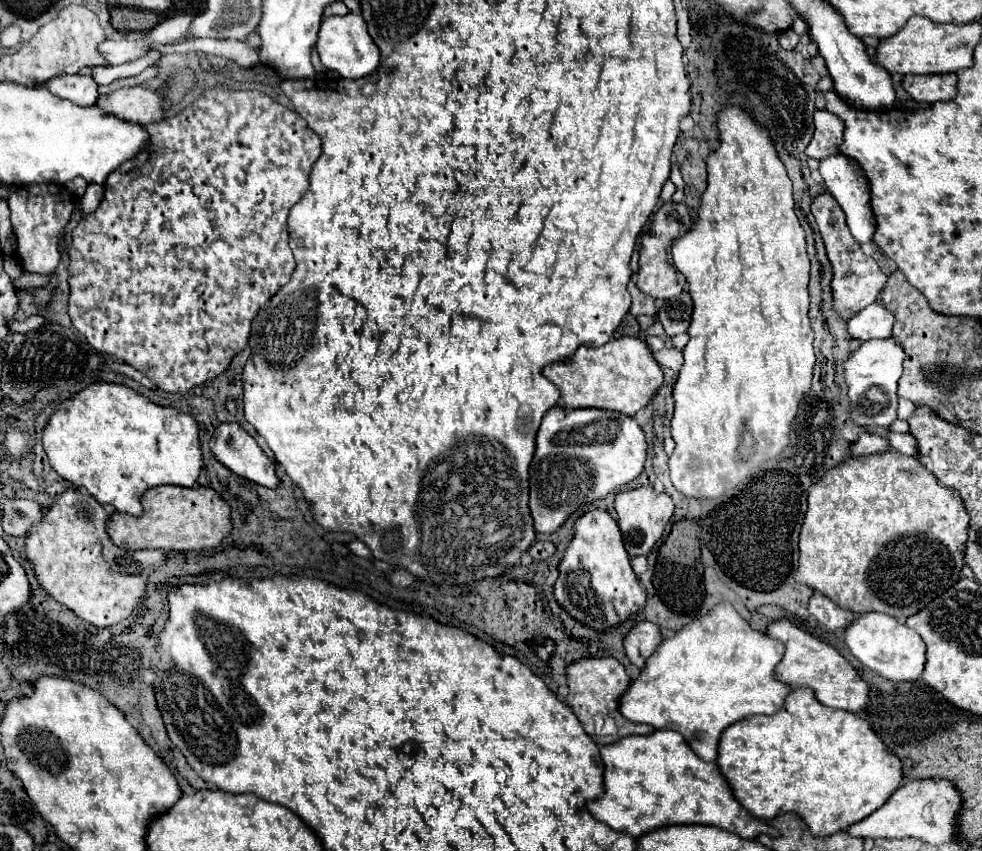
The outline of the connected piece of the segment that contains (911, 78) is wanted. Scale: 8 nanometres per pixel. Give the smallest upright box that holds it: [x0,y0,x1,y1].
[902,75,958,103]

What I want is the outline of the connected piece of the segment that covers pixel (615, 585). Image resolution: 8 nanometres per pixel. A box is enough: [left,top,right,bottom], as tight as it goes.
[554,509,648,633]

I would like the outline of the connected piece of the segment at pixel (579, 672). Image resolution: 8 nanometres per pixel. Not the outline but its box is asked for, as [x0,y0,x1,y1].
[566,657,654,745]

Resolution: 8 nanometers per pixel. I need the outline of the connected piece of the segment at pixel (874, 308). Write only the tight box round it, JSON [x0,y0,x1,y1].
[848,301,894,339]

